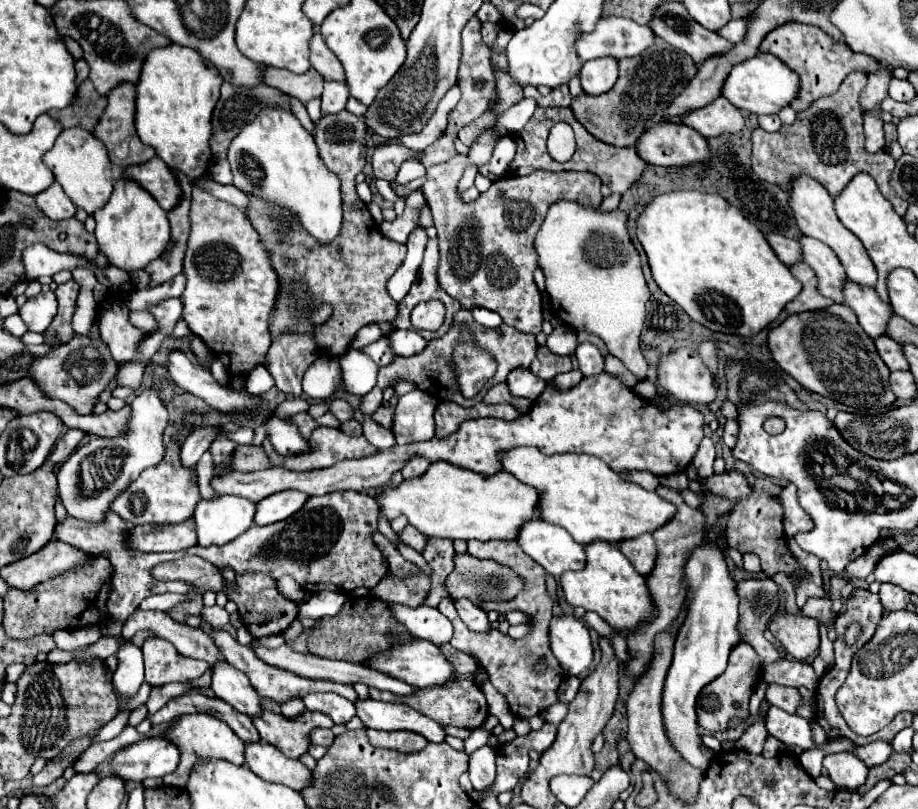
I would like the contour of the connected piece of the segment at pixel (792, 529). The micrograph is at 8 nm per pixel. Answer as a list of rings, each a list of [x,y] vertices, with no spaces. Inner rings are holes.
[[[789,484],[781,492],[781,504],[785,508],[785,534],[787,538],[793,538],[797,532],[809,532],[813,530],[813,520],[809,514],[801,508],[797,500],[797,486]]]

